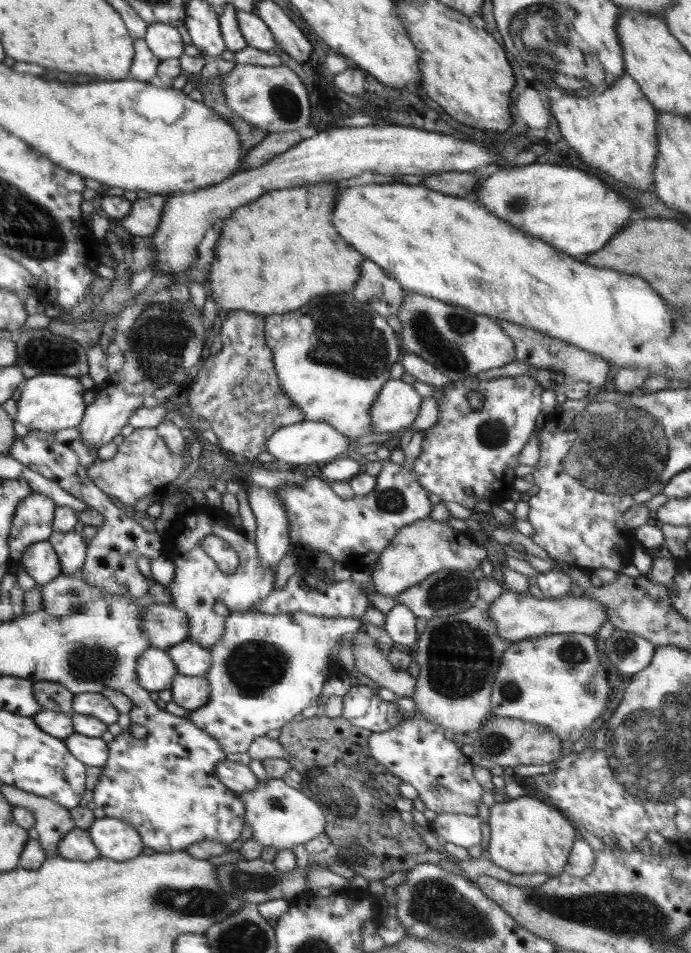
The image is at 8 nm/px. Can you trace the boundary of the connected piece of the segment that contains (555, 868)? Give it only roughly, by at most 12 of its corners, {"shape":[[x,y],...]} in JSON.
{"shape":[[533,795],[489,810],[486,856],[563,874],[576,825]]}

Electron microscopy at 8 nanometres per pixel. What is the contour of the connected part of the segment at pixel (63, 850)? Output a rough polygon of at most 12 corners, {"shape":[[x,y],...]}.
{"shape":[[79,827],[58,846],[62,858],[84,862],[101,856],[89,831]]}

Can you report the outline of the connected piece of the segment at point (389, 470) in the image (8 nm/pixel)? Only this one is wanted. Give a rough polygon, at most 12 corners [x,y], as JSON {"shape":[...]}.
{"shape":[[407,430],[399,466],[340,498],[315,472],[275,488],[289,554],[325,552],[370,568],[398,530],[430,518],[418,483],[423,435]]}

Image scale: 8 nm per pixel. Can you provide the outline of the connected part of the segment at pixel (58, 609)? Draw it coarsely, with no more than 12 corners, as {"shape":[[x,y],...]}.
{"shape":[[76,574],[42,584],[43,611],[60,617],[94,599]]}

